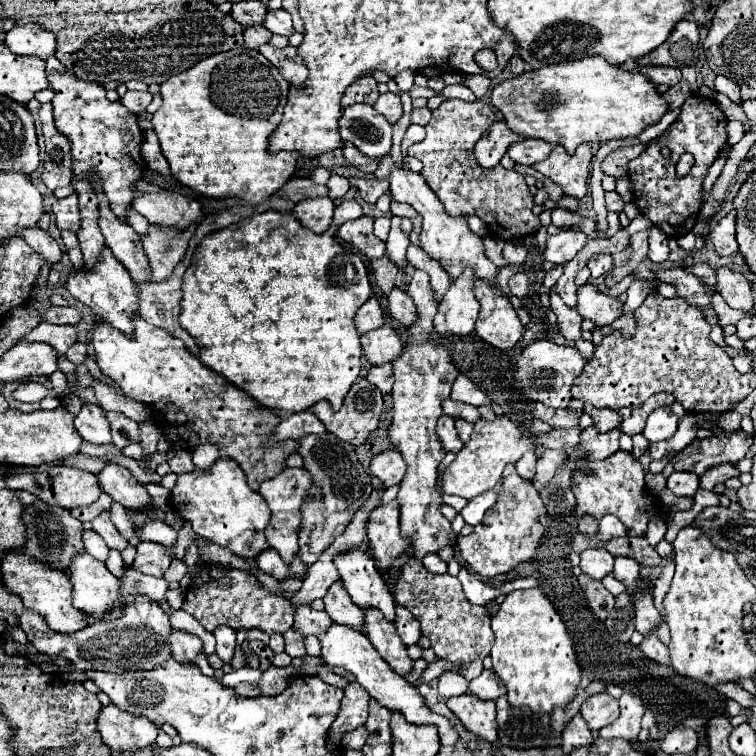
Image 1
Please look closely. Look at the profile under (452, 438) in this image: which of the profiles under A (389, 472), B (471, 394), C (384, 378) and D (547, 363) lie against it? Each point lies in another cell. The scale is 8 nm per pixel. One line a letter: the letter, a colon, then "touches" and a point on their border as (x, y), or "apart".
A: apart
B: apart
C: apart
D: apart

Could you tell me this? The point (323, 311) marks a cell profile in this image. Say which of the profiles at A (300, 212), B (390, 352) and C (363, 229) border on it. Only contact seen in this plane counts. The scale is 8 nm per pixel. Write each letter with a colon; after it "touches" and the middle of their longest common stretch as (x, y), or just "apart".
A: touches (305, 226)
B: touches (360, 345)
C: touches (351, 248)

